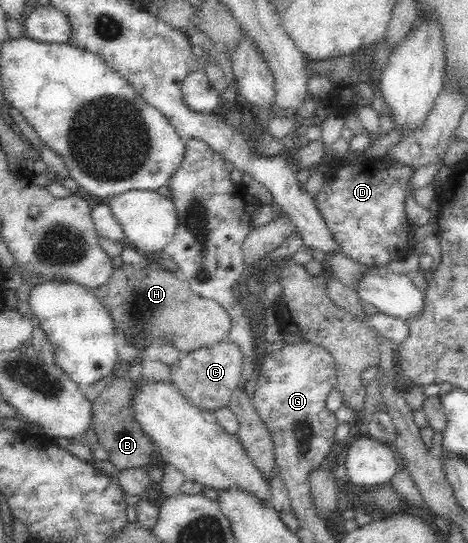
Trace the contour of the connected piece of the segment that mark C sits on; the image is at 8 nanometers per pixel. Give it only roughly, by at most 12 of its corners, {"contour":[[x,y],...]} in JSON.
{"contour":[[226,340],[181,355],[171,382],[193,406],[227,407],[243,372]]}

